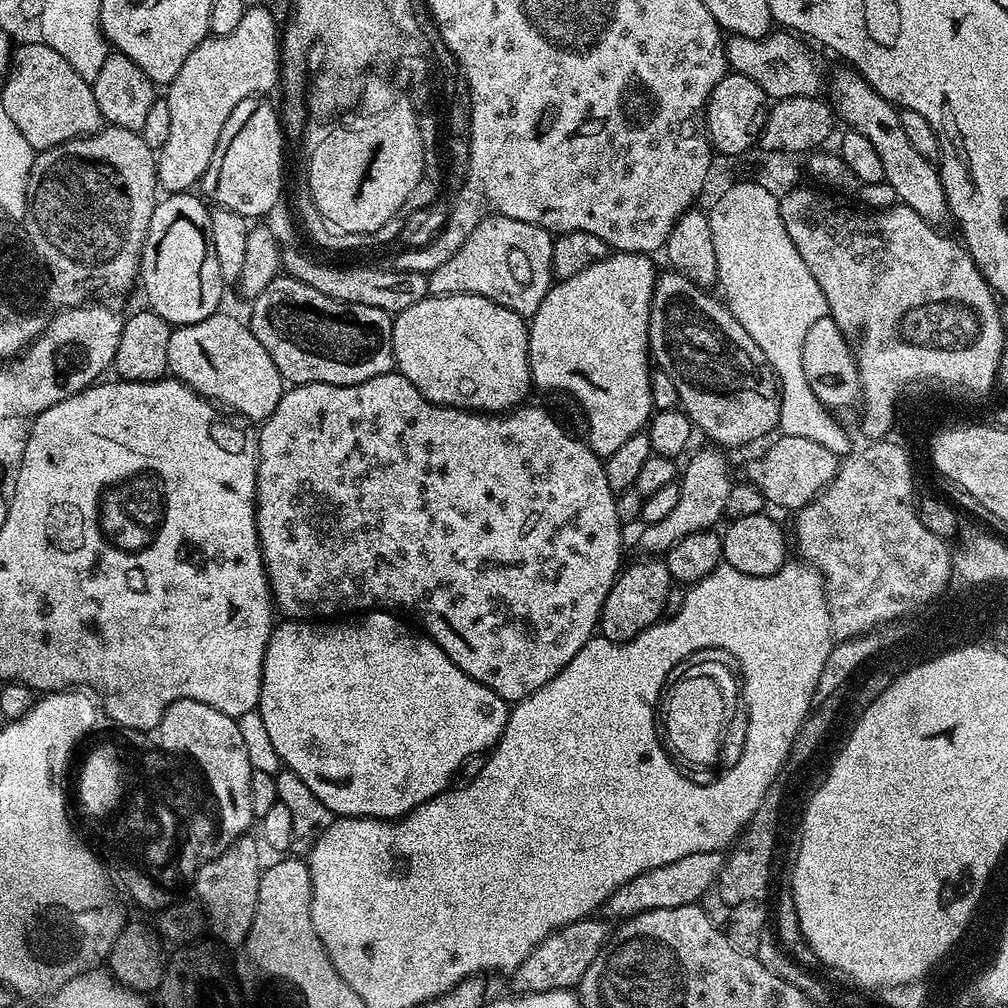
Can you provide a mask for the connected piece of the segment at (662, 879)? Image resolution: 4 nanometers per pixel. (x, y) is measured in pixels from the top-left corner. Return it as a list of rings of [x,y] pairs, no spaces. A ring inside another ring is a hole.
[[[695,852],[678,862],[643,872],[608,899],[606,912],[619,918],[637,916],[646,910],[670,910],[674,906],[700,904],[704,895],[716,884],[720,872],[724,869],[726,856],[719,852]]]

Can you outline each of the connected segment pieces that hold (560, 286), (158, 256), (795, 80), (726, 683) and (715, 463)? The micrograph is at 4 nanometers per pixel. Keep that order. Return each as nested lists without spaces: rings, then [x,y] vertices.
[[[613,251],[611,254],[602,257],[598,262],[586,266],[586,270],[578,270],[578,274],[574,274],[574,278],[556,280],[552,289],[546,294],[546,298],[542,298],[542,306],[538,306],[538,310],[530,317],[530,323],[528,324],[528,361],[531,364],[533,385],[537,389],[549,388],[552,392],[569,392],[584,407],[584,412],[588,415],[586,443],[601,458],[607,458],[610,454],[614,454],[614,450],[620,449],[622,442],[626,442],[626,438],[645,431],[648,421],[654,415],[651,398],[653,369],[648,368],[648,344],[650,345],[648,312],[652,308],[652,295],[656,289],[658,268],[652,265],[652,260],[651,255],[643,252]]]
[[[191,191],[168,194],[157,203],[150,218],[150,230],[144,243],[144,254],[140,258],[139,279],[142,284],[144,280],[144,292],[148,295],[147,307],[173,326],[202,322],[217,315],[219,308],[216,307],[219,306],[226,288],[226,282],[222,278],[222,266],[218,266],[218,250],[214,246],[212,212],[199,195],[198,197],[192,195],[196,194]]]
[[[773,30],[761,40],[729,35],[724,49],[728,55],[729,69],[758,82],[769,101],[775,102],[791,96],[821,95],[826,80],[820,77],[820,68],[812,61],[812,52],[807,46],[799,35],[791,31]]]
[[[704,645],[685,653],[665,672],[652,701],[652,736],[655,737],[656,747],[660,748],[660,744],[668,742],[678,746],[688,772],[694,778],[700,778],[705,786],[726,778],[734,762],[742,757],[743,746],[746,744],[747,711],[752,705],[749,696],[741,692],[741,688],[747,684],[744,664],[728,646]]]
[[[707,446],[688,465],[683,465],[679,477],[680,494],[678,506],[662,522],[644,524],[640,532],[640,548],[644,554],[667,554],[682,538],[695,532],[706,532],[717,527],[720,519],[725,519],[726,502],[734,483],[734,477],[728,473],[728,460],[719,447]]]

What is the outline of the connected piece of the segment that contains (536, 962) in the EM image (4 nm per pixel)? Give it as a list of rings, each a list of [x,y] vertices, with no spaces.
[[[600,918],[579,920],[578,923],[568,924],[558,932],[546,937],[538,947],[521,962],[516,971],[511,973],[510,980],[517,993],[549,992],[550,990],[575,989],[579,985],[586,970],[593,964],[594,959],[604,951],[612,936],[612,928]]]

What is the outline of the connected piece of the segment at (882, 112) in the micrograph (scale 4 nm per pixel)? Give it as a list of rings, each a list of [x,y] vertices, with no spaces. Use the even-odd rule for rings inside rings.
[[[840,66],[833,74],[832,80],[827,81],[826,92],[835,115],[841,121],[848,123],[851,131],[862,134],[878,150],[878,159],[882,162],[884,184],[892,187],[892,192],[899,203],[910,206],[923,220],[933,226],[940,226],[945,219],[949,219],[948,199],[940,181],[937,165],[933,161],[922,158],[914,146],[906,139],[902,131],[900,112],[895,104],[882,99],[872,87],[864,81],[859,72],[848,66]],[[832,95],[832,96],[831,96]],[[844,119],[844,120],[843,120]]]

